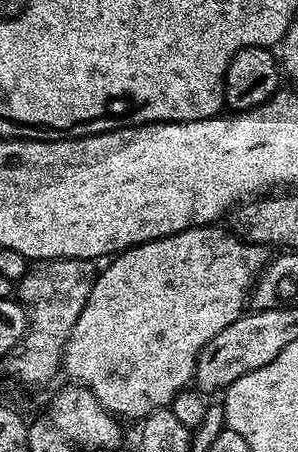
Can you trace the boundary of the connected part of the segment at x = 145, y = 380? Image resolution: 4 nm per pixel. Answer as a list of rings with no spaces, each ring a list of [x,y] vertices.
[[[202,226],[199,228],[188,228],[174,236],[164,236],[158,240],[148,240],[145,244],[137,244],[134,248],[126,248],[124,252],[112,257],[104,269],[98,271],[97,280],[93,284],[91,294],[87,298],[87,306],[83,306],[83,314],[79,314],[79,322],[71,330],[71,334],[65,343],[65,354],[63,357],[63,372],[69,375],[68,379],[74,384],[80,384],[83,388],[89,388],[91,394],[101,404],[106,412],[113,413],[122,421],[134,420],[140,422],[146,416],[150,416],[155,410],[170,407],[173,399],[179,393],[190,387],[197,371],[197,356],[219,334],[219,330],[227,330],[231,322],[235,322],[246,311],[251,300],[253,286],[257,282],[261,271],[267,263],[266,249],[260,244],[251,244],[241,239],[232,231],[220,232],[217,226]]]

